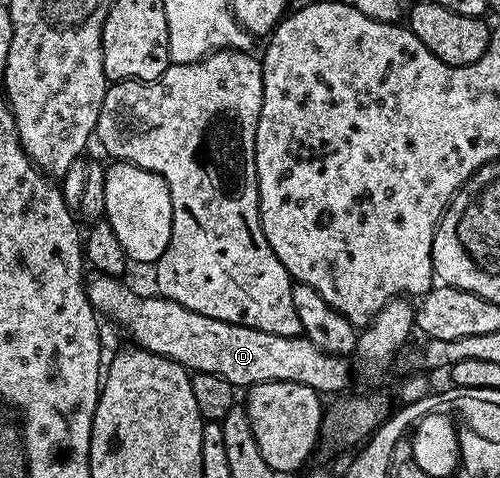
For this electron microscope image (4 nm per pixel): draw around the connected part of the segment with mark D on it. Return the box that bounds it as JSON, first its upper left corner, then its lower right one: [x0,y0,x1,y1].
[85,274,350,393]

